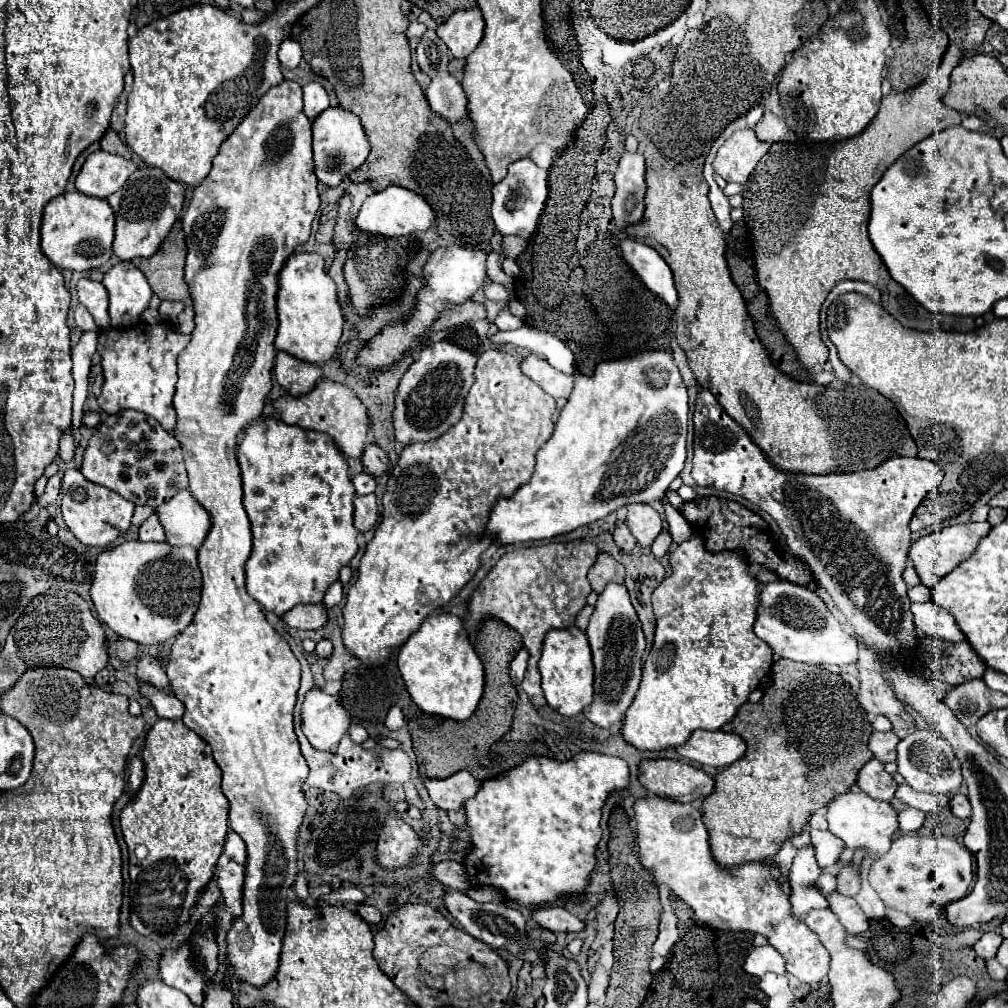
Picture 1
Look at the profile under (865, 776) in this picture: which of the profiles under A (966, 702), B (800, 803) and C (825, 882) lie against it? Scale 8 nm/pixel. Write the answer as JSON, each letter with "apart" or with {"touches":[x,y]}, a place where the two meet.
{"A":"apart","B":{"touches":[859,770]},"C":"apart"}

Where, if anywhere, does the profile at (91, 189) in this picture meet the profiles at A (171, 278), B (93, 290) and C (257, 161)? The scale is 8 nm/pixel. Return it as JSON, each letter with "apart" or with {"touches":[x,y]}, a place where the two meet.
{"A":"apart","B":"apart","C":"apart"}

